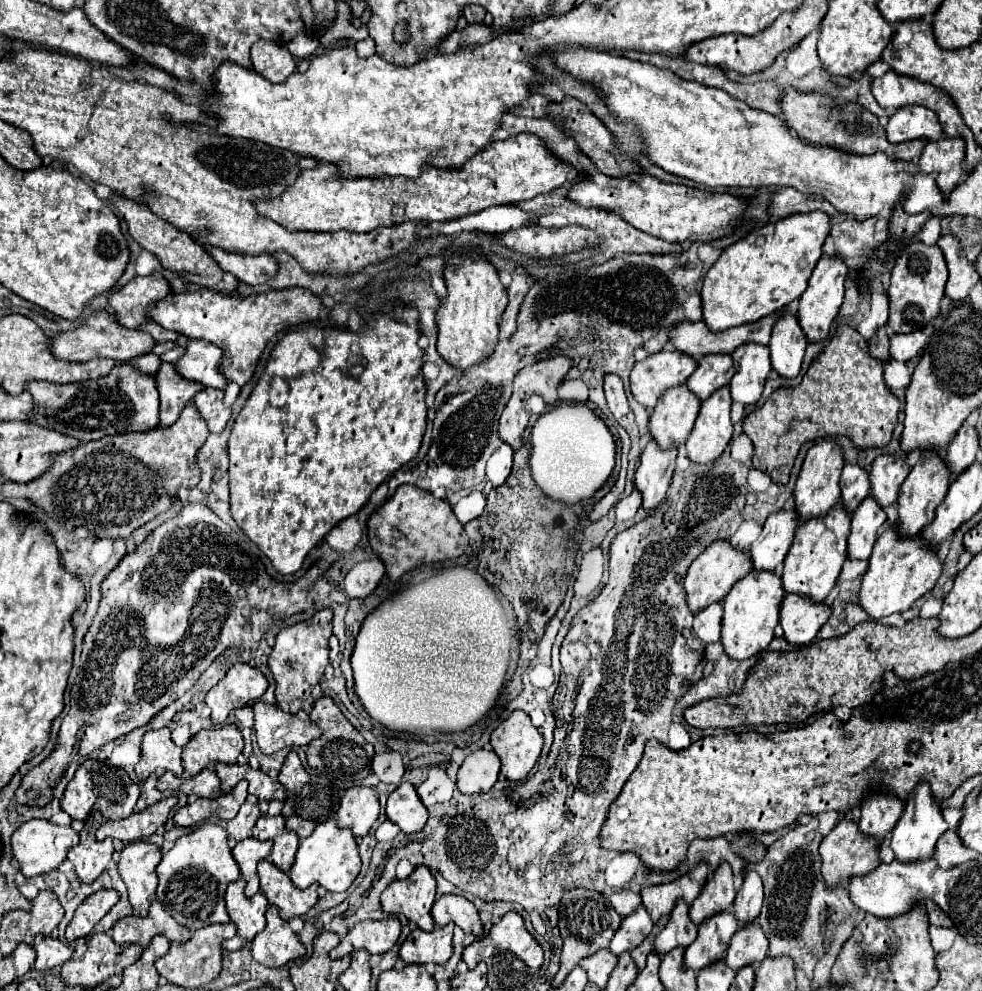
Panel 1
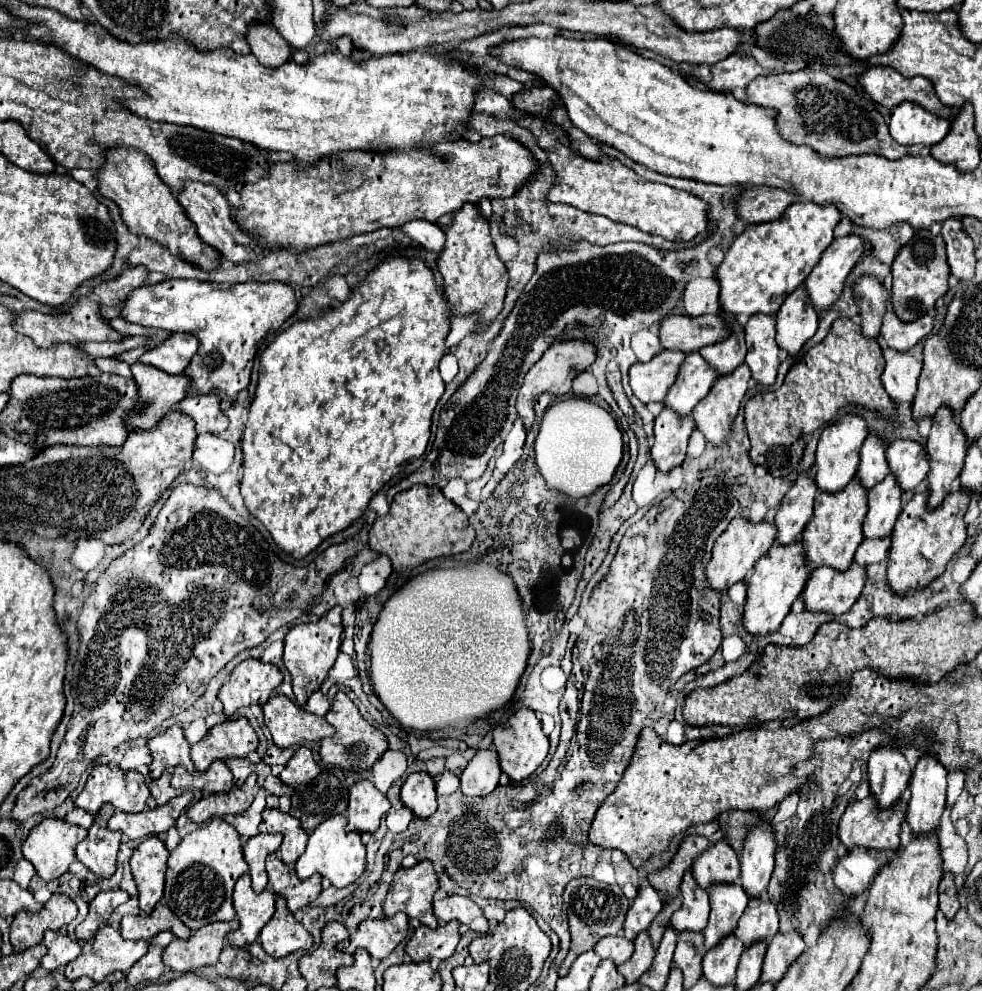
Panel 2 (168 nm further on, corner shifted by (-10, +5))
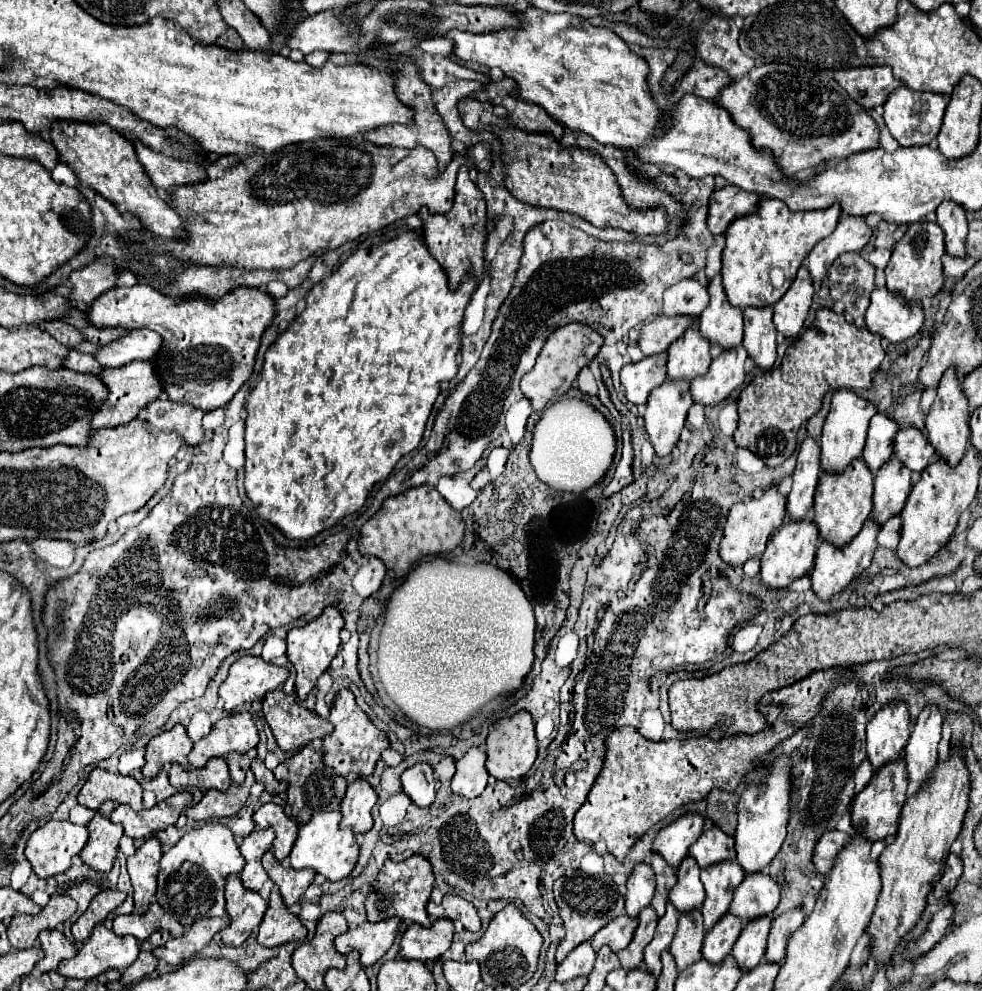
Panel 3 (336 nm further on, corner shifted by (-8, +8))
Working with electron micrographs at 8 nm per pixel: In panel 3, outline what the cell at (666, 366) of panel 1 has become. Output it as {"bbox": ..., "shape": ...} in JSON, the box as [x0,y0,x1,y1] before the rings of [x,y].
{"bbox":[620,353,668,405],"shape":[[[658,353],[654,357],[644,357],[638,363],[630,363],[622,369],[620,379],[626,389],[626,399],[634,405],[646,403],[650,391],[666,381],[668,353]]]}

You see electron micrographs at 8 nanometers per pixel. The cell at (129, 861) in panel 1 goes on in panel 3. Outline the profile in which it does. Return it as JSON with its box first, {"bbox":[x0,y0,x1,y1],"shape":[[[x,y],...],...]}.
{"bbox":[128,837,162,913],"shape":[[[150,837],[142,847],[128,857],[128,873],[134,887],[134,911],[144,913],[150,905],[150,899],[156,893],[156,877],[160,871],[162,843],[156,837]]]}

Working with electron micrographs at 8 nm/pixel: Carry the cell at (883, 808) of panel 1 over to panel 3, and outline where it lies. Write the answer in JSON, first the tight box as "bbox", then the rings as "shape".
{"bbox":[866,703,910,771],"shape":[[[904,703],[880,709],[866,727],[866,753],[874,771],[898,759],[910,739],[910,715]]]}

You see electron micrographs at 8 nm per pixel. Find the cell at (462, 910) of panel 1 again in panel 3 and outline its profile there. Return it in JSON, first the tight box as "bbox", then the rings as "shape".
{"bbox":[426,895,482,931],"shape":[[[444,895],[444,899],[440,903],[428,901],[426,909],[428,909],[430,917],[434,917],[434,919],[446,917],[452,921],[460,921],[468,931],[480,931],[480,927],[482,927],[476,907],[458,895]]]}

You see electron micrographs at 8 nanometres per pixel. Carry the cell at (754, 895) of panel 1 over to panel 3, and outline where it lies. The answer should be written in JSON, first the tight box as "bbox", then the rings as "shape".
{"bbox":[736,757,790,875],"shape":[[[780,757],[772,763],[768,779],[760,785],[752,785],[740,795],[738,803],[738,827],[736,827],[736,861],[740,867],[752,875],[768,869],[776,853],[780,851],[786,837],[788,823],[788,797],[790,795],[790,759]]]}

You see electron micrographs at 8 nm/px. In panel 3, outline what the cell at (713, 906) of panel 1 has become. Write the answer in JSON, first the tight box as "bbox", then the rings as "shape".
{"bbox":[690,825,734,869],"shape":[[[716,825],[700,835],[700,839],[690,847],[690,855],[696,859],[700,869],[712,867],[722,861],[734,861],[734,839],[722,833]]]}

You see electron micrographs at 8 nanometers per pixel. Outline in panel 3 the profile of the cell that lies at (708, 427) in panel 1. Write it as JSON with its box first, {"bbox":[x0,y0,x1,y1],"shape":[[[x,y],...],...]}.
{"bbox":[690,347,746,407],"shape":[[[736,347],[732,351],[722,351],[708,369],[706,375],[696,377],[690,383],[690,393],[694,403],[704,407],[712,407],[730,397],[730,393],[744,383],[744,363],[746,363],[744,347]]]}

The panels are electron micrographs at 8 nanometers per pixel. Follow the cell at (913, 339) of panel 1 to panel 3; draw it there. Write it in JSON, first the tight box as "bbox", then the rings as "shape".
{"bbox":[866,287,924,343],"shape":[[[886,287],[874,289],[866,311],[868,331],[886,337],[890,343],[900,343],[914,337],[924,323],[920,305],[906,305],[904,299],[892,295]]]}

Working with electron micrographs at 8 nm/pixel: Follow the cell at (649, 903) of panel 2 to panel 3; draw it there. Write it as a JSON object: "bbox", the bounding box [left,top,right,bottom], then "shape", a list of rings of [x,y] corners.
{"bbox":[626,863,654,917],"shape":[[[642,863],[634,867],[632,875],[626,883],[626,915],[638,917],[642,909],[646,909],[654,897],[654,871],[650,865]]]}

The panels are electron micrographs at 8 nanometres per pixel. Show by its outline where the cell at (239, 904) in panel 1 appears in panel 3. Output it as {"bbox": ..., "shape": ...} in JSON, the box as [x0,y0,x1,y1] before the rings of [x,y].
{"bbox":[220,875,268,947],"shape":[[[230,875],[226,879],[226,911],[232,923],[220,931],[222,941],[232,947],[242,945],[260,925],[266,909],[268,903],[260,897],[260,893],[246,889],[238,875]]]}

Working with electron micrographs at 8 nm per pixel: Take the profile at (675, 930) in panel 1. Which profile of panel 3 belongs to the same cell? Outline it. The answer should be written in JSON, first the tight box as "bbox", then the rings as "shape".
{"bbox":[670,857,704,913],"shape":[[[686,857],[678,867],[678,883],[670,889],[670,903],[680,913],[690,913],[702,907],[704,887],[700,881],[700,867],[692,857]]]}

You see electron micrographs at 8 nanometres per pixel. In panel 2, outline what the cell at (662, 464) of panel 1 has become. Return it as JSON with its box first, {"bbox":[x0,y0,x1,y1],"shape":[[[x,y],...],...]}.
{"bbox":[652,406,694,472],"shape":[[[668,406],[654,420],[654,446],[652,460],[660,472],[670,472],[682,464],[686,456],[686,442],[694,430],[692,416],[678,416]]]}

